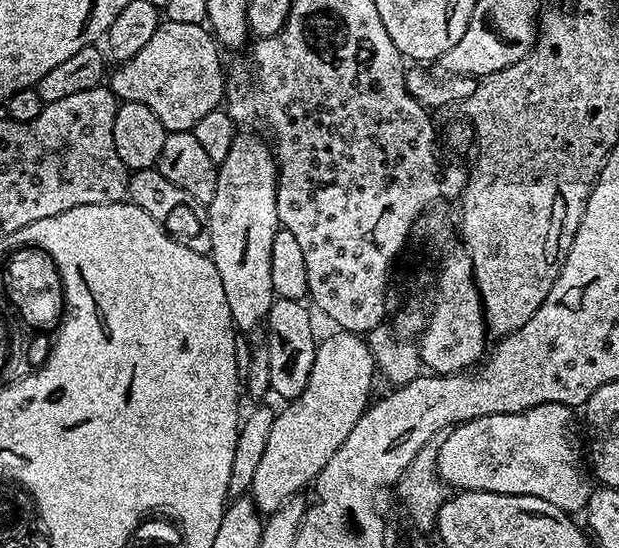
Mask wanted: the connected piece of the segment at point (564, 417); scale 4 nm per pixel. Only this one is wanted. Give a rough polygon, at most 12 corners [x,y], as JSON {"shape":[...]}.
{"shape":[[572,406],[454,426],[438,442],[455,491],[586,510]]}

